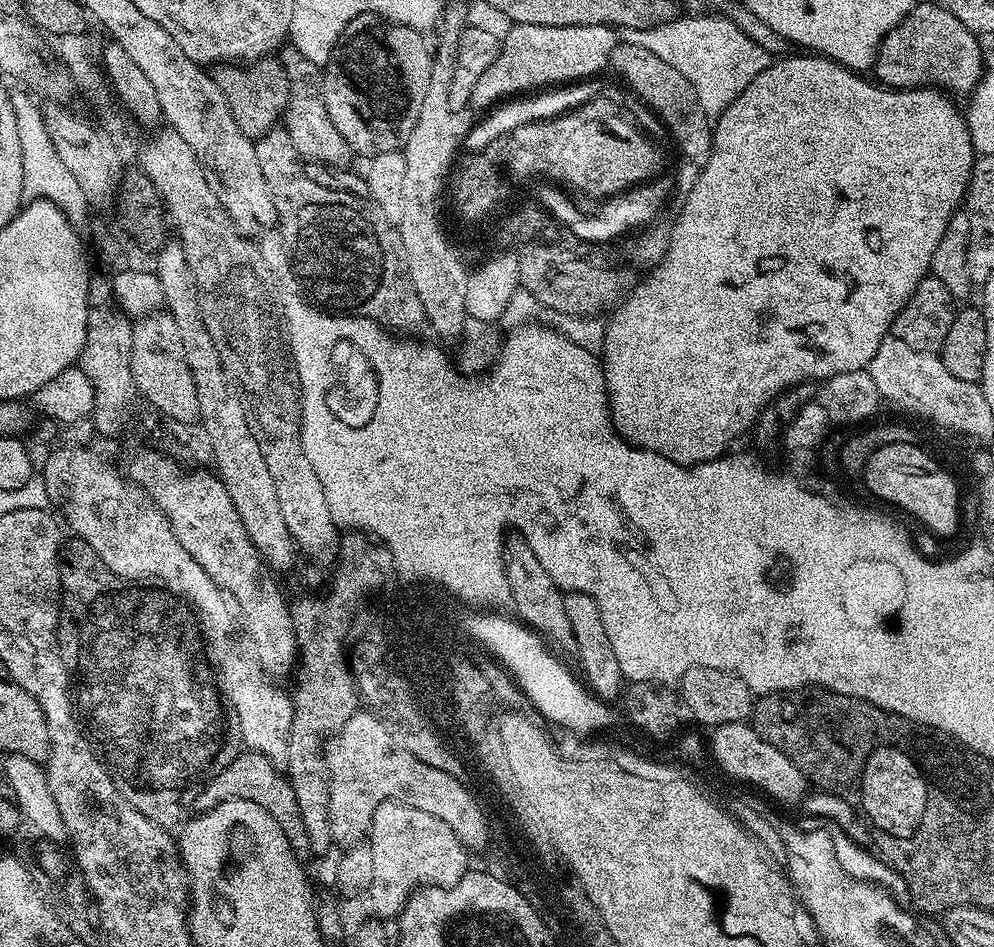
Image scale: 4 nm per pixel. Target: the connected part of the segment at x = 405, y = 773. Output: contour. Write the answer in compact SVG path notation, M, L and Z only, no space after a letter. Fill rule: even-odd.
M357 710L343 729L325 743L324 761L328 767L330 790L330 834L337 845L361 843L369 835L374 810L378 810L382 802L397 800L400 804L414 804L418 810L434 814L434 818L442 818L465 848L483 849L484 820L469 800L466 786L462 786L458 778L428 766L396 744L391 729L379 715Z

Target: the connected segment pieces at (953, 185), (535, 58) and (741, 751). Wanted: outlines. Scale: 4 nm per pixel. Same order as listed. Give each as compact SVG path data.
M788 54L783 58L777 59L769 68L762 70L762 74L758 74L758 78L754 78L754 82L750 82L750 86L746 86L746 90L742 90L742 94L738 94L738 98L729 100L723 105L724 113L717 120L715 117L714 120L710 158L699 169L696 181L690 192L683 197L684 216L680 217L677 222L674 222L674 228L676 224L676 233L673 234L672 241L667 241L664 257L657 261L651 271L645 275L649 276L633 292L631 289L619 301L618 307L611 313L613 316L606 320L602 363L606 386L608 387L608 410L612 414L612 424L616 427L622 439L628 441L632 447L645 448L654 454L662 454L662 458L666 458L675 464L691 466L693 464L705 464L711 460L719 460L721 456L731 449L728 447L747 428L749 431L755 425L756 419L760 417L761 410L770 401L781 396L785 390L793 388L795 384L801 384L807 380L823 382L831 378L831 376L867 369L868 363L874 358L874 354L878 354L878 346L882 346L884 337L891 333L892 323L896 321L896 316L902 310L902 306L906 306L906 302L910 298L910 294L914 294L918 282L922 282L924 277L929 275L934 250L938 250L938 242L942 242L942 234L946 234L946 226L950 222L950 218L963 205L964 195L968 192L968 183L970 182L970 174L974 163L974 149L970 142L970 130L966 123L965 113L961 109L960 112L956 109L956 104L952 101L955 99L951 95L945 94L941 89L933 86L901 89L881 86L871 79L869 79L870 81L864 80L868 78L865 78L859 72L854 72L852 69L844 67L837 60L829 60L827 56L819 54L792 55Z
M512 24L508 33L503 33L500 53L494 62L490 62L490 70L478 78L478 86L474 86L471 103L488 110L505 98L516 98L545 86L560 86L565 82L580 82L585 78L595 77L609 67L612 52L618 43L618 36L607 24L598 26L538 26L537 24Z
M751 723L743 724L722 724L715 729L712 736L712 756L720 763L720 768L728 776L733 776L736 780L745 780L748 784L753 784L756 788L761 788L768 796L773 796L776 800L785 800L786 803L792 804L803 801L810 785L808 779L770 742L756 733L756 729Z

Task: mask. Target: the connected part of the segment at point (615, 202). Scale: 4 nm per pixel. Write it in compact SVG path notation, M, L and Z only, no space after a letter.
M663 174L645 184L628 189L624 195L612 196L609 201L603 203L606 205L603 206L600 216L596 216L594 212L585 213L575 209L572 202L564 200L564 196L554 190L544 190L548 198L542 201L542 204L557 225L567 226L578 239L586 242L606 242L612 239L615 241L630 231L638 230L651 223L659 215L662 202L672 196L674 191L675 177Z

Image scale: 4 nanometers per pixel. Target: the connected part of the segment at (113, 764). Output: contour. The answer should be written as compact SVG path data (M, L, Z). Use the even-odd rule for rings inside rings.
M79 538L71 539L72 540L65 539L60 546L60 590L62 593L62 603L60 606L58 648L62 653L63 659L70 662L70 676L74 681L75 707L78 709L79 715L82 717L83 727L86 729L91 743L94 745L100 759L104 761L104 767L108 769L108 773L112 776L112 781L115 782L116 788L122 794L122 798L126 798L126 802L130 802L130 806L134 806L134 810L138 810L143 814L143 816L150 818L150 822L160 825L160 827L165 830L171 829L173 827L171 824L177 823L176 825L179 825L181 821L185 819L184 811L186 811L188 807L191 809L193 805L195 805L198 794L202 794L204 787L206 787L211 780L215 778L215 776L222 774L222 770L226 770L226 766L230 766L230 762L234 762L234 758L240 755L242 745L240 742L240 731L238 730L238 718L235 714L230 714L225 701L221 697L220 689L214 675L214 669L208 659L208 653L204 647L204 638L200 635L200 626L197 621L196 614L188 607L187 603L181 600L175 592L169 592L168 589L163 586L153 586L148 582L137 582L135 580L122 579L118 574L114 574L114 570L110 570L106 566L106 562L102 562L102 558L98 558L98 554L94 554L94 550L85 542L85 540L81 540Z

